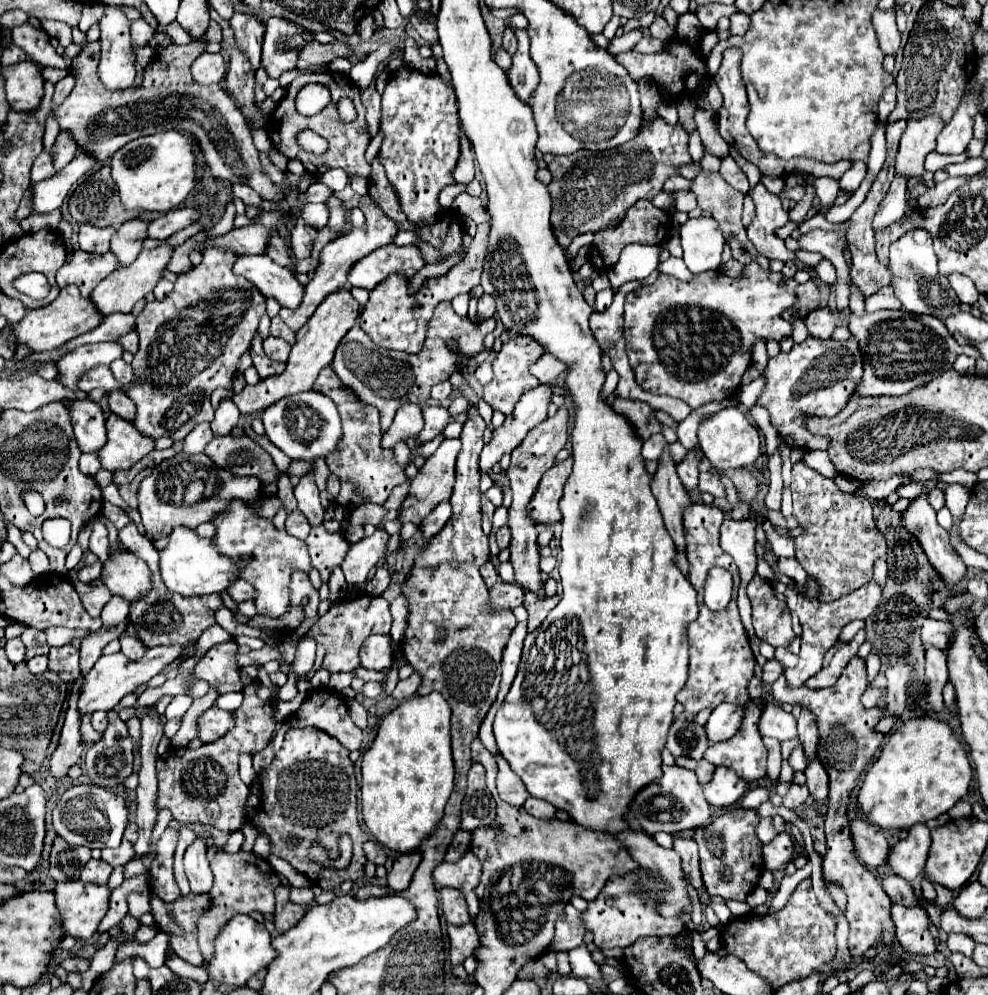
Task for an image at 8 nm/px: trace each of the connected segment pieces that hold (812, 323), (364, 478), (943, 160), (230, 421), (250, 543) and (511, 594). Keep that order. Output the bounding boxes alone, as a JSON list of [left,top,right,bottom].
[[806,308,836,338],[312,366,406,510],[925,151,968,172],[212,398,240,436],[214,502,310,618],[490,580,524,608]]

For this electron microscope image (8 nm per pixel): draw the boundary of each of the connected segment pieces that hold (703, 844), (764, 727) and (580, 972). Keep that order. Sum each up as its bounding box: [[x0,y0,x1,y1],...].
[[682,808,764,900],[758,702,798,742],[568,946,600,976]]

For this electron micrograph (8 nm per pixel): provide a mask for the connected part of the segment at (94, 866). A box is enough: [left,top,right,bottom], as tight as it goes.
[80,860,112,884]

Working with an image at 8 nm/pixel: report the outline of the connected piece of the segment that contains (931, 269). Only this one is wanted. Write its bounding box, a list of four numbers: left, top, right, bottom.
[888,230,958,320]

